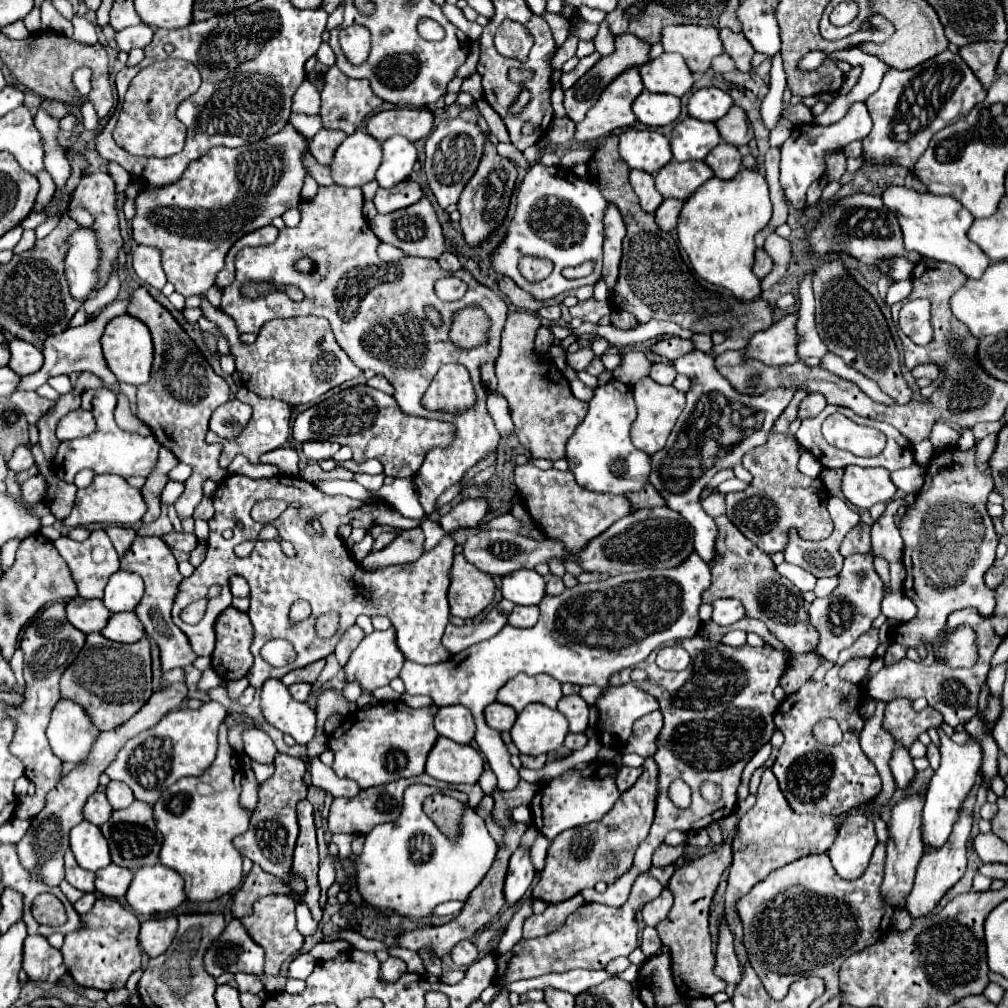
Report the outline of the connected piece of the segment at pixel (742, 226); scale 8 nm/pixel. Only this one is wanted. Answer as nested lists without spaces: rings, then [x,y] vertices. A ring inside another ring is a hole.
[[[742,169],[730,181],[712,177],[710,181],[706,181],[706,185],[702,185],[702,189],[698,189],[698,193],[694,193],[694,197],[690,197],[684,203],[684,209],[678,219],[680,245],[688,253],[692,269],[704,281],[730,289],[734,293],[734,297],[738,297],[742,301],[752,301],[752,299],[760,297],[760,279],[752,271],[754,253],[756,253],[754,235],[768,225],[770,217],[772,217],[772,203],[768,197],[768,183],[758,171]]]

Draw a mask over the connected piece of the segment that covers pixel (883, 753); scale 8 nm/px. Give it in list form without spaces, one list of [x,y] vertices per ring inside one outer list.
[[[878,701],[874,715],[866,721],[864,731],[860,735],[860,745],[862,751],[870,757],[870,761],[876,765],[882,781],[884,781],[884,789],[880,791],[880,795],[876,797],[876,813],[882,811],[882,805],[892,797],[894,793],[894,777],[890,773],[888,761],[890,755],[894,751],[894,737],[890,737],[890,733],[886,733],[884,725],[882,725],[882,717],[884,717],[886,703]]]

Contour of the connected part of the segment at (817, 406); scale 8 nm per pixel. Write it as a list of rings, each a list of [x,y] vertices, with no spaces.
[[[812,393],[812,395],[808,395],[808,397],[800,403],[798,417],[800,417],[800,419],[814,417],[814,415],[818,415],[824,407],[826,407],[826,399],[824,399],[822,395],[818,395],[818,393]]]

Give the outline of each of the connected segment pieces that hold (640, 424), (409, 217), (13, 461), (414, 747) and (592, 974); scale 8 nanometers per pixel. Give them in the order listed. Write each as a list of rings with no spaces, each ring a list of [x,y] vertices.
[[[642,377],[638,383],[634,383],[634,399],[636,399],[638,415],[630,429],[632,443],[646,455],[654,455],[656,451],[660,451],[666,445],[666,439],[668,439],[678,415],[682,413],[682,409],[686,405],[686,397],[676,387],[662,387],[654,379]]]
[[[422,197],[416,205],[410,205],[406,209],[400,209],[400,211],[394,211],[394,213],[386,213],[386,215],[376,215],[374,221],[370,221],[370,227],[374,229],[374,233],[384,243],[398,247],[398,249],[410,253],[412,257],[438,259],[446,251],[442,227],[440,227],[438,217],[436,217],[430,201],[426,197]]]
[[[26,445],[18,447],[18,449],[14,451],[14,455],[10,457],[10,461],[8,461],[8,467],[14,469],[16,473],[26,471],[26,469],[30,469],[32,465],[34,465],[34,457],[32,457],[32,453],[30,453],[30,447],[26,447]]]
[[[382,701],[370,709],[348,713],[342,725],[328,737],[328,747],[334,753],[334,773],[356,781],[360,789],[422,775],[426,757],[440,737],[432,723],[436,711],[436,705],[412,709],[404,701]]]
[[[572,969],[566,973],[558,973],[558,975],[542,975],[538,979],[528,979],[526,983],[511,983],[504,987],[509,992],[526,993],[530,989],[544,989],[544,987],[552,987],[552,989],[560,989],[560,991],[568,991],[570,995],[580,995],[582,991],[600,985],[602,981],[610,979],[614,975],[602,971],[586,971],[586,969]]]

